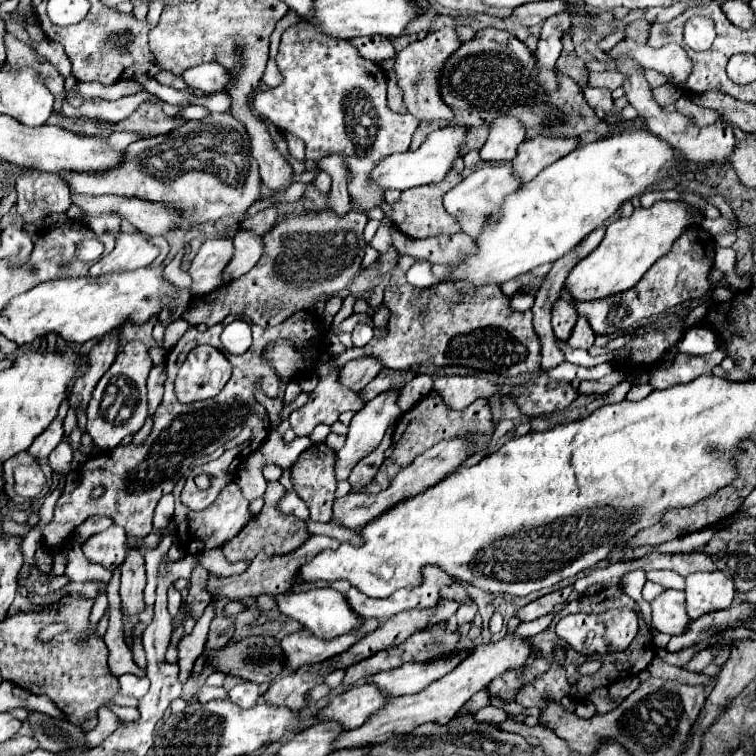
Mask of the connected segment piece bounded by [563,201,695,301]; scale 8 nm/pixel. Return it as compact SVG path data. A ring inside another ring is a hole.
M659 201L649 209L637 207L631 217L621 217L607 227L599 247L569 271L563 289L577 301L603 299L631 289L659 257L669 253L673 241L685 227L693 223L691 211L679 201Z

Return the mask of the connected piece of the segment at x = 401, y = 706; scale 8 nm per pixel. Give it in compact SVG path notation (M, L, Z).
M513 635L503 637L503 639L495 641L495 643L481 645L473 653L469 653L467 659L463 659L459 663L459 667L455 667L443 679L427 685L419 693L389 699L385 703L385 707L375 711L375 715L371 715L371 719L367 719L367 723L363 723L363 727L339 733L339 739L335 739L335 749L339 751L339 749L355 749L355 747L379 745L391 733L411 733L421 723L429 723L429 721L433 721L433 723L449 723L451 717L455 715L455 711L459 711L477 691L481 691L483 685L489 685L497 675L501 675L501 673L505 673L509 669L523 667L527 657L529 657L529 653L531 651L529 651L527 639L515 639Z

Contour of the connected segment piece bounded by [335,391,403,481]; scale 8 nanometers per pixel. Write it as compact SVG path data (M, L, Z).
M387 391L387 393L381 393L377 395L375 399L367 401L367 405L355 413L351 425L349 425L349 433L347 433L347 443L337 451L337 461L335 461L335 477L337 481L343 481L349 477L351 469L355 467L355 463L359 463L359 459L367 457L383 439L387 427L391 423L397 423L399 417L403 415L403 411L397 407L397 395L399 391Z

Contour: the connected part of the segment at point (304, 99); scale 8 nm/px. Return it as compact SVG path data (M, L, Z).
M311 25L303 29L285 29L279 45L279 53L275 57L275 63L283 75L281 85L269 91L259 91L253 97L253 111L263 117L267 117L279 131L297 135L305 147L307 157L319 161L327 155L341 155L345 159L345 167L349 171L347 185L353 199L357 199L363 207L373 209L383 203L383 191L377 189L367 181L371 169L385 157L393 153L401 153L409 149L411 135L417 129L419 121L411 113L395 113L387 105L387 71L369 59L363 59L357 51L357 47L351 41L343 39L331 39L327 35L321 35Z

